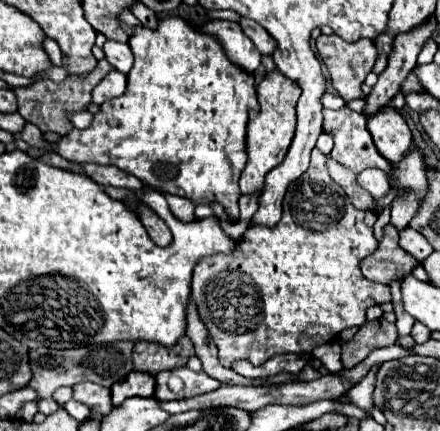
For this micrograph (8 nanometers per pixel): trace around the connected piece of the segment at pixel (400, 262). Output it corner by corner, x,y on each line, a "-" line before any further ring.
387,224
383,228
383,238
379,240
377,250
359,262
365,278
389,284
397,274
409,274
417,266
417,260
399,246
397,238
397,228

